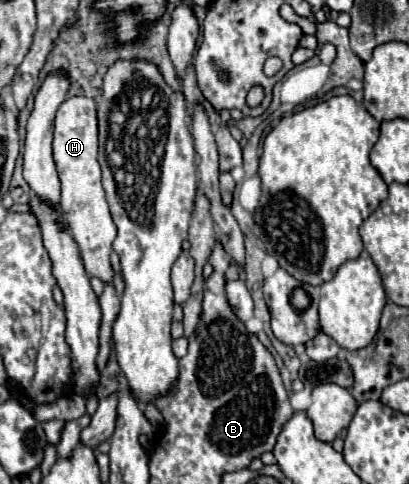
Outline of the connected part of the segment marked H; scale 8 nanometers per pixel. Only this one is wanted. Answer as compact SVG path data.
M85 96L67 98L57 108L53 158L61 180L63 218L65 222L69 222L73 238L79 244L83 266L87 274L97 276L103 282L111 282L113 270L111 270L109 254L111 254L111 244L115 240L117 228L111 220L105 192L101 186L101 168L97 162L97 112L95 112L95 102L91 98L85 98Z

